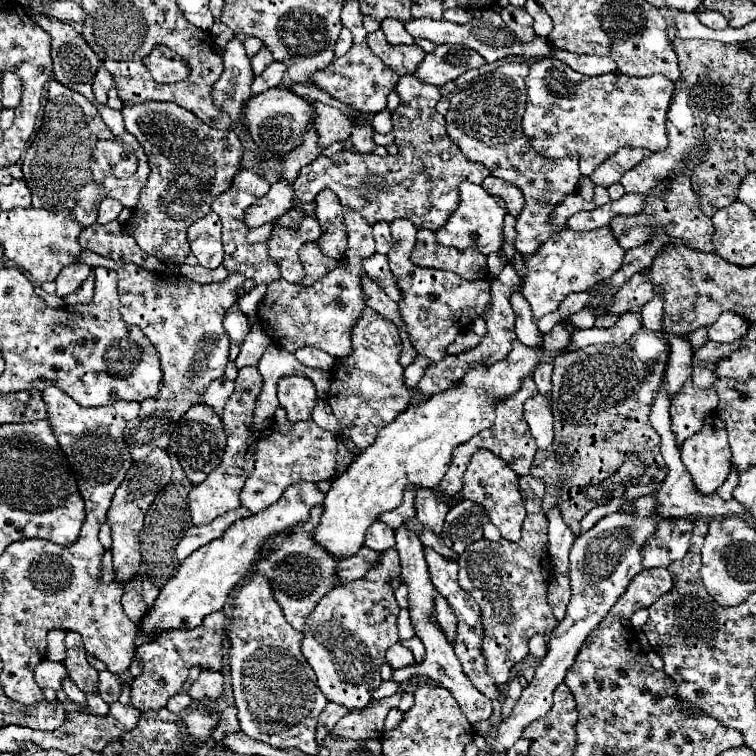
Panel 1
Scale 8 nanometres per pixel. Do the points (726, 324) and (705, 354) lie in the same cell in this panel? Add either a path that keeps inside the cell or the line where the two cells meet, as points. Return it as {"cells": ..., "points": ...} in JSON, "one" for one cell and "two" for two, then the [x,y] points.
{"cells":"two","points":[[710,340],[722,344],[731,344],[732,342],[737,341],[737,339],[741,340]]}

